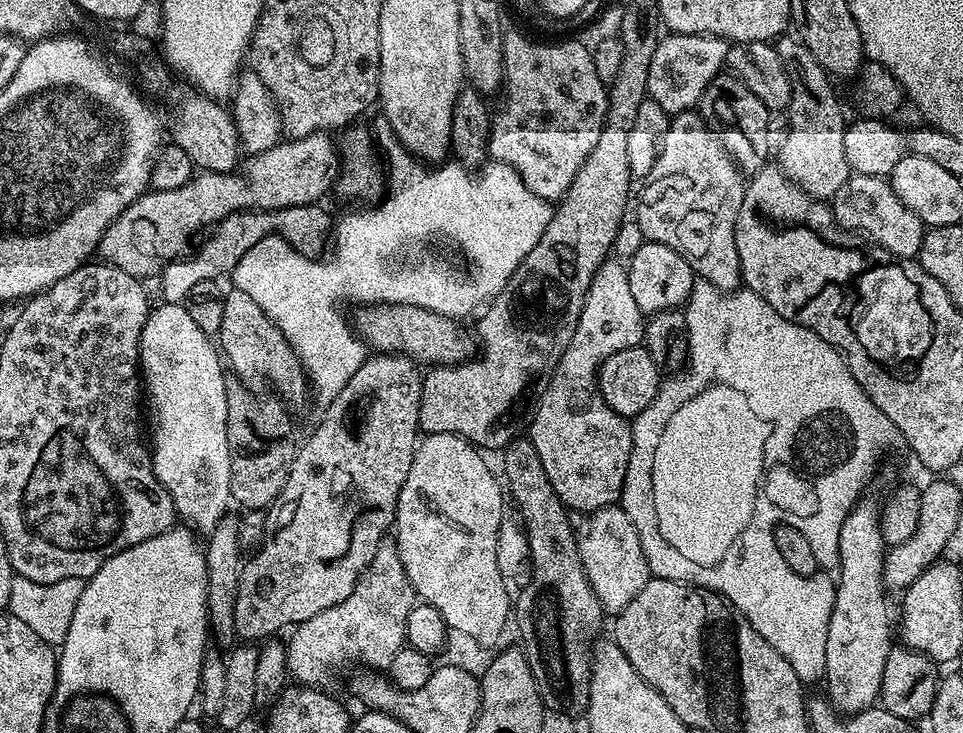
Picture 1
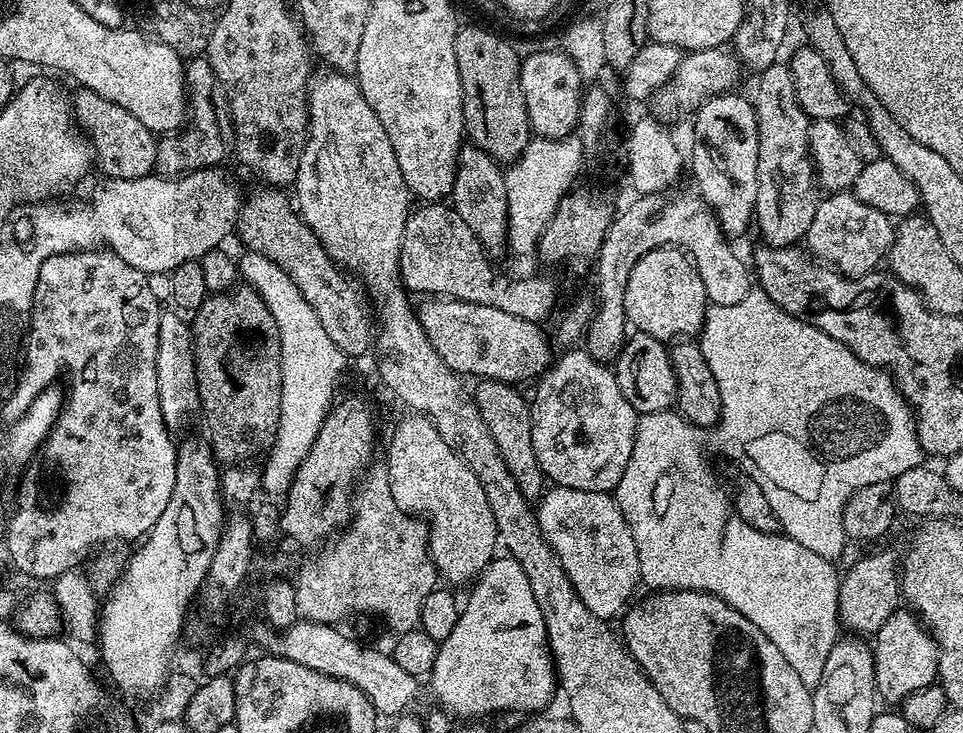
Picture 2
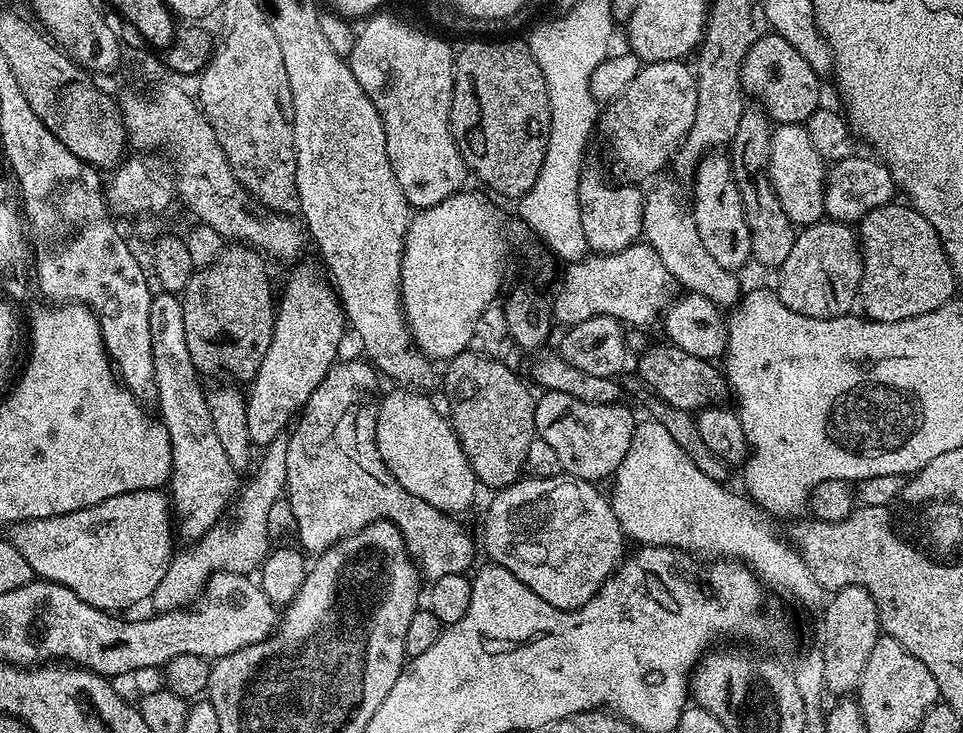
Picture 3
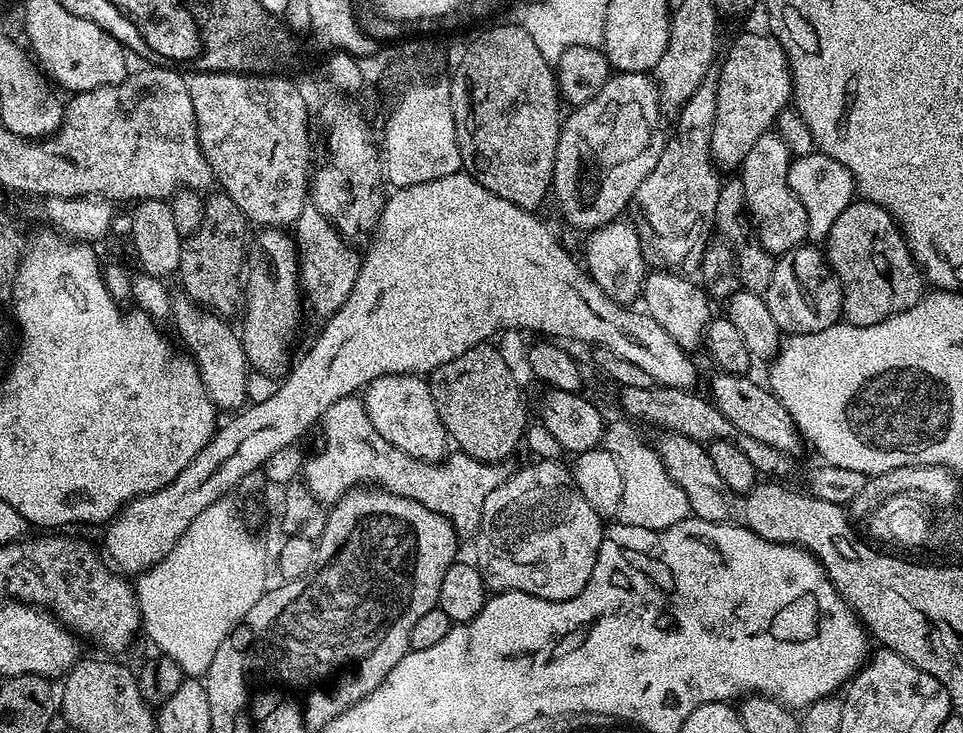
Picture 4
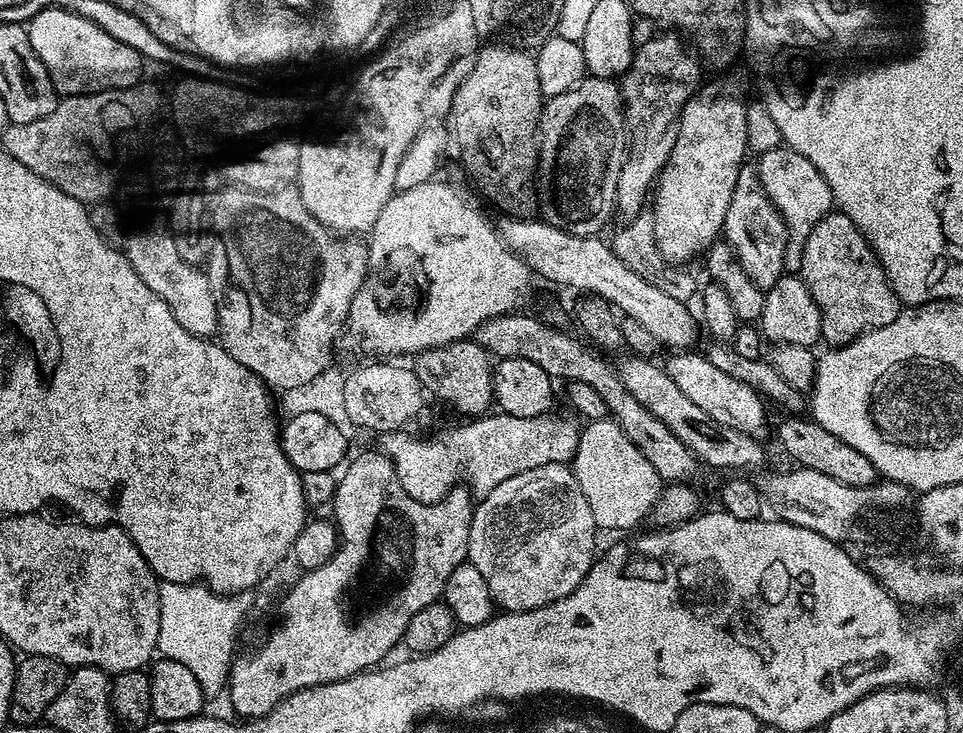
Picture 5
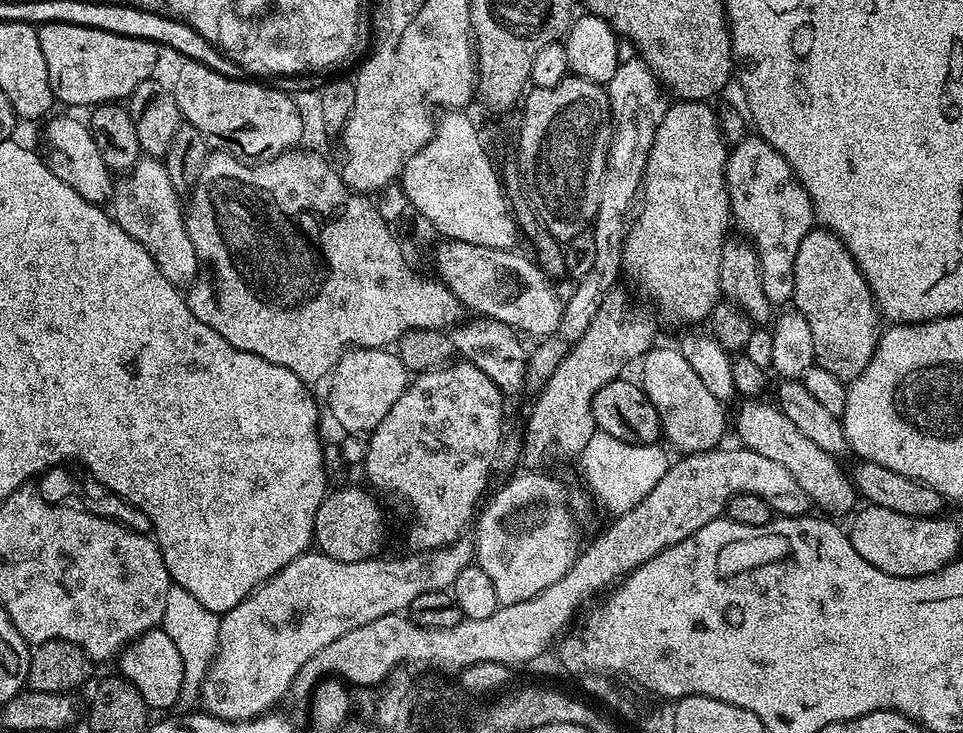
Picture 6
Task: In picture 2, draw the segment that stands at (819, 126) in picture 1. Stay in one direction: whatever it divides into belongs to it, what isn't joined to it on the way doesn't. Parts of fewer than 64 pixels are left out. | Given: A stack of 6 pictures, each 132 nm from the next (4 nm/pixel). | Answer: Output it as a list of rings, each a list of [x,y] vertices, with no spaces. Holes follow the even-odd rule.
[[[777,62],[759,73],[754,105],[757,114],[758,162],[757,204],[754,224],[770,248],[790,248],[807,237],[818,203],[818,181],[808,155],[809,118],[794,90],[794,78],[787,63]]]

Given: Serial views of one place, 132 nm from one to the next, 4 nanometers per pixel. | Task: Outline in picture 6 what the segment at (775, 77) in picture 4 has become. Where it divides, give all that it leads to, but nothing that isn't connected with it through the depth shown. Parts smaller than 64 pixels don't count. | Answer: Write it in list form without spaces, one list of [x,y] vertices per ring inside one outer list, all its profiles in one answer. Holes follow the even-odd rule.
[[[699,100],[669,103],[666,114],[654,134],[648,165],[644,171],[644,187],[638,211],[628,226],[624,242],[623,267],[632,271],[640,288],[656,300],[670,319],[685,320],[688,326],[707,321],[712,307],[721,299],[718,262],[722,262],[722,246],[729,235],[730,209],[724,185],[724,167],[729,145],[724,145],[724,132],[713,105]]]

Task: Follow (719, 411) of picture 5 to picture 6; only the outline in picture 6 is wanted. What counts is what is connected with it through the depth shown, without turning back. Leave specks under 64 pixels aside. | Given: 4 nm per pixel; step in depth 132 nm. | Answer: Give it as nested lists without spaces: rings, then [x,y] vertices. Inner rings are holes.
[[[760,398],[743,401],[744,405],[736,412],[736,436],[740,439],[737,441],[743,447],[771,458],[773,462],[779,462],[792,475],[794,482],[802,486],[809,501],[821,508],[817,508],[821,513],[830,516],[849,515],[857,507],[858,493],[846,468],[840,465],[843,463],[822,450],[812,439],[806,438],[775,403],[763,402]]]

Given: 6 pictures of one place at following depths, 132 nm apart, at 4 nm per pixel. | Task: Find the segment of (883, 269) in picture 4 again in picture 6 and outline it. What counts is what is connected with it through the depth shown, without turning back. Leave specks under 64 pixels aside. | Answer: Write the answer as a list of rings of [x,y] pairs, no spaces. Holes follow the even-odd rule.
[[[813,226],[802,238],[798,258],[794,258],[791,303],[806,320],[806,326],[810,326],[815,363],[845,382],[862,374],[880,341],[882,317],[868,280],[844,243],[829,228]]]

